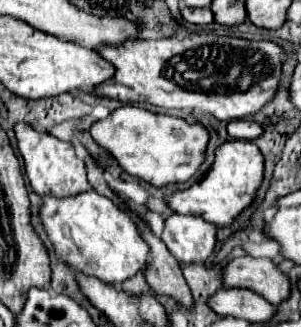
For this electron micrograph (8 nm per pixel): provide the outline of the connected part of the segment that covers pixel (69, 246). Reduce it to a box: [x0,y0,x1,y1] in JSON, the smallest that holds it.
[41,191,151,283]

